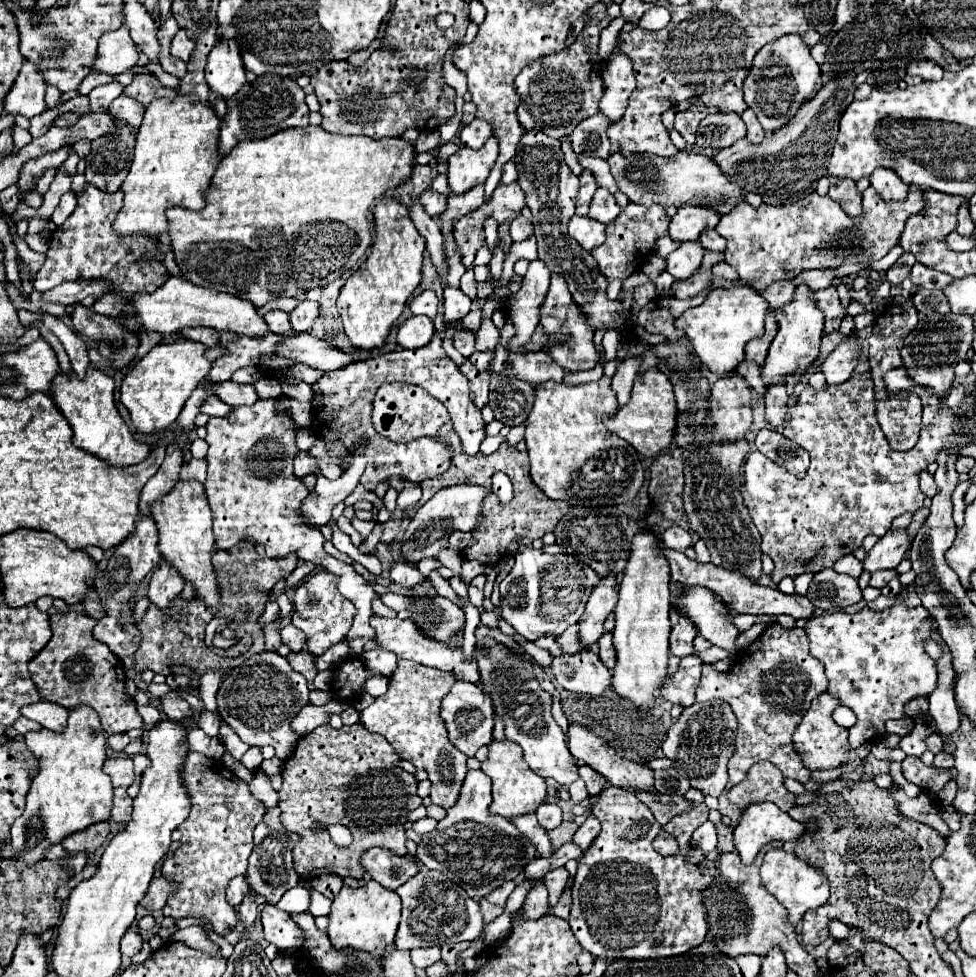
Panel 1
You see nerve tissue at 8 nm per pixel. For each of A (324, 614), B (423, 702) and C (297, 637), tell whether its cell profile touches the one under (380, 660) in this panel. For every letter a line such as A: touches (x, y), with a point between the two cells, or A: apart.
A: apart
B: touches (395, 670)
C: apart

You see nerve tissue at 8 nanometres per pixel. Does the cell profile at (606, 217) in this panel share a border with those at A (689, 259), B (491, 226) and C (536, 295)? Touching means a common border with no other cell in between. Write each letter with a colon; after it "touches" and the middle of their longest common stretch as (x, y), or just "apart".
A: apart
B: apart
C: apart

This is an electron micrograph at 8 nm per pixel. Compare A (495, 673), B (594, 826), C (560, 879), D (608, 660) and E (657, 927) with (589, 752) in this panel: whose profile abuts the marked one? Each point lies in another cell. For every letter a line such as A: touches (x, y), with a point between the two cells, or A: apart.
A: touches (568, 748)
B: apart
C: apart
D: apart
E: touches (621, 786)

